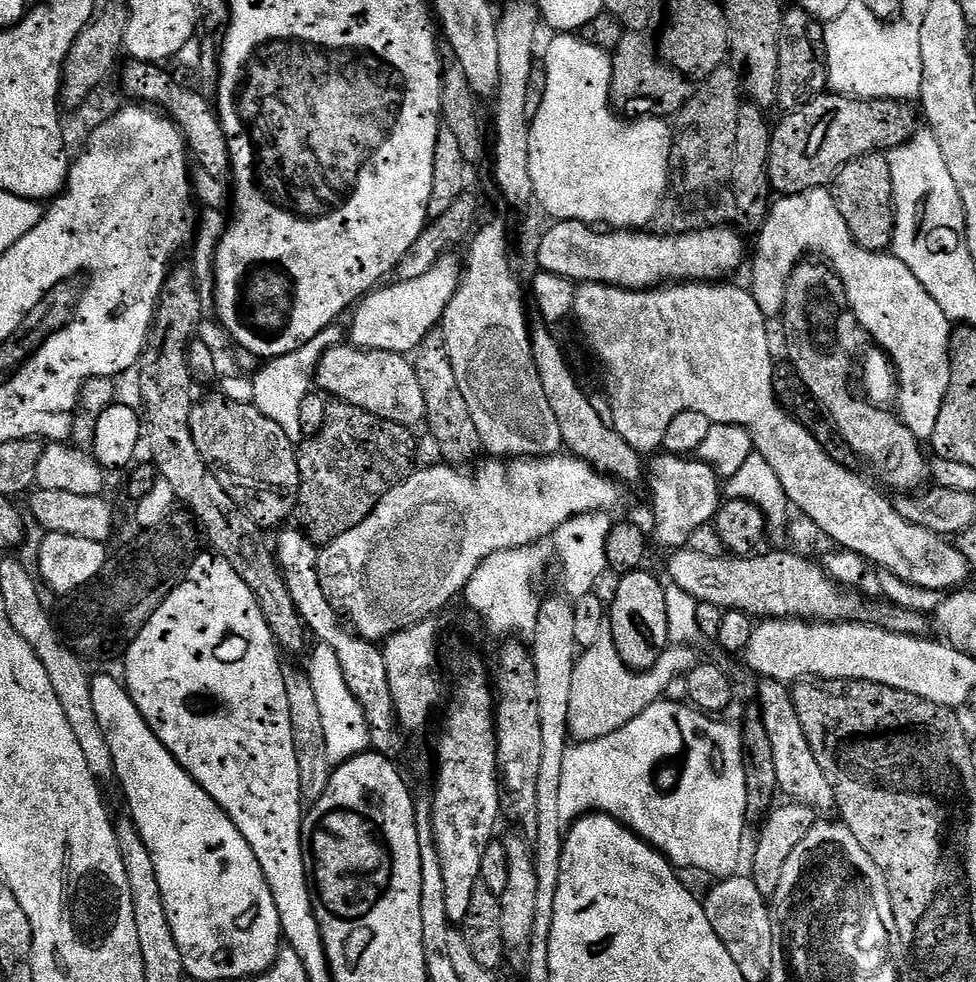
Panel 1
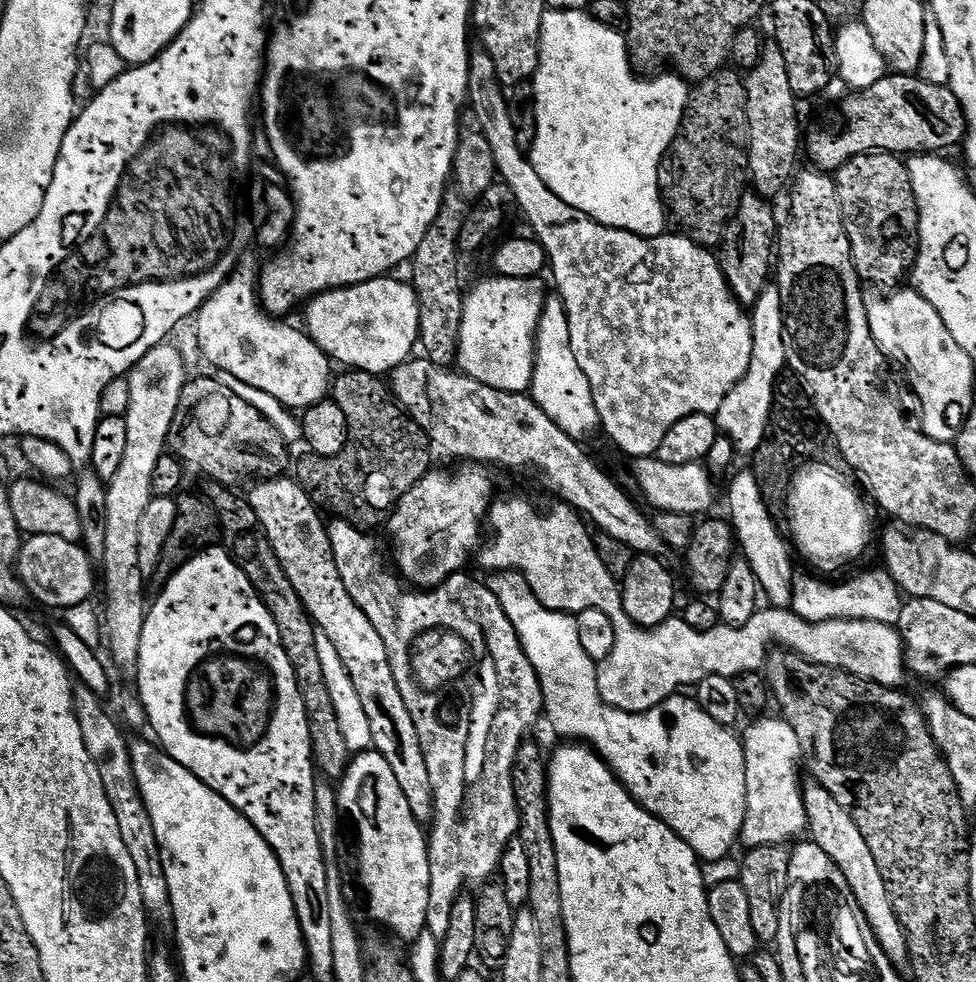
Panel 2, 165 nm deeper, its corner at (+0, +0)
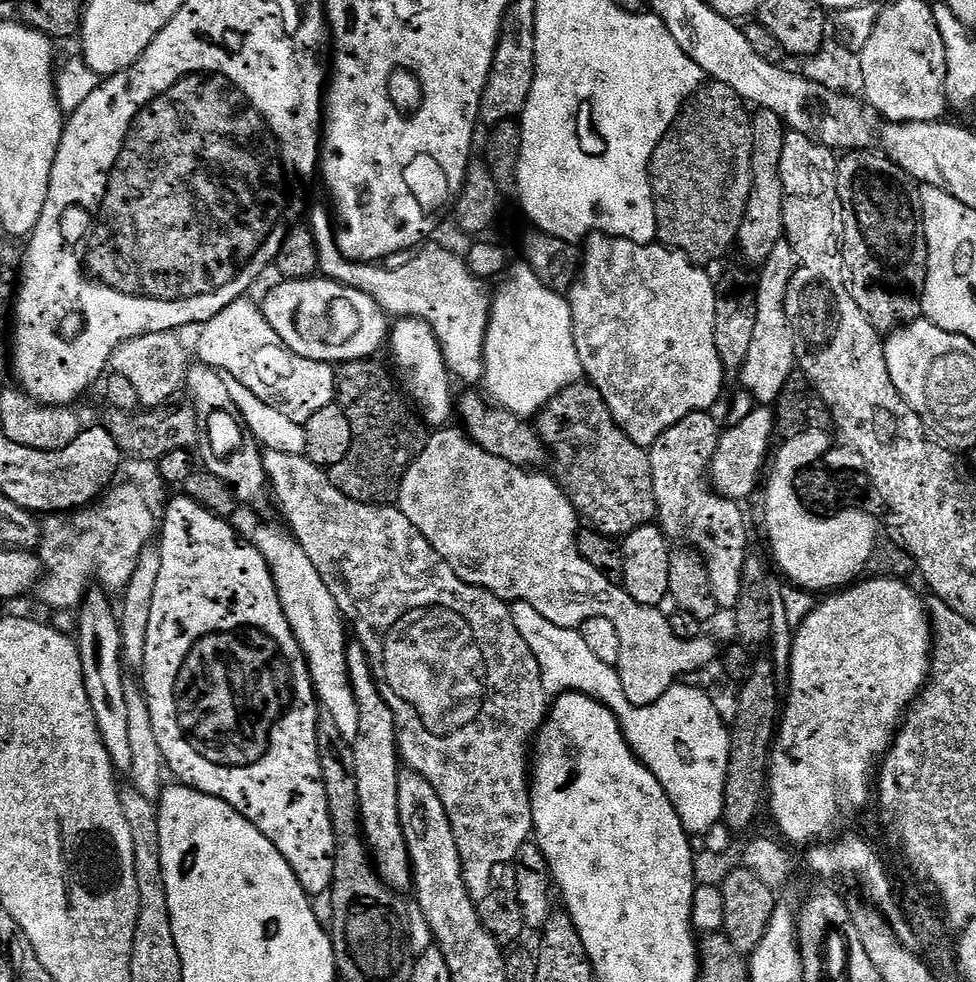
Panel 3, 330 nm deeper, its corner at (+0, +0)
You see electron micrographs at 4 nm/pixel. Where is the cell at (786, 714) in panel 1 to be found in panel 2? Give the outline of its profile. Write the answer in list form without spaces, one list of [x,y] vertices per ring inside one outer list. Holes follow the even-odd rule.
[[[815,782],[805,783],[802,789],[805,814],[808,819],[807,831],[810,833],[811,843],[826,850],[834,866],[842,870],[842,878],[846,878],[878,946],[882,946],[890,962],[897,966],[907,965],[910,960],[908,935],[904,932],[902,922],[898,922],[898,914],[894,914],[894,906],[886,890],[882,870],[878,870],[878,862],[874,862],[874,854],[870,854],[870,846],[866,846],[866,838],[862,838],[862,830],[858,830],[847,808],[838,806],[838,802],[834,802],[830,790],[826,790],[821,784]]]

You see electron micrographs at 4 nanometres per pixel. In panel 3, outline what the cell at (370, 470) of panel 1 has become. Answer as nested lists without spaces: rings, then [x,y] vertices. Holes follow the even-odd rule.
[[[376,358],[350,360],[347,364],[341,364],[336,368],[335,403],[344,409],[346,418],[350,418],[352,445],[350,454],[346,454],[346,458],[342,458],[342,462],[338,462],[333,468],[327,469],[327,474],[328,481],[338,490],[342,490],[346,498],[354,498],[364,504],[387,505],[399,497],[402,478],[406,470],[416,461],[418,454],[422,454],[429,433],[421,417],[413,411],[409,401],[402,395],[393,373],[387,368],[388,373],[378,361]]]

